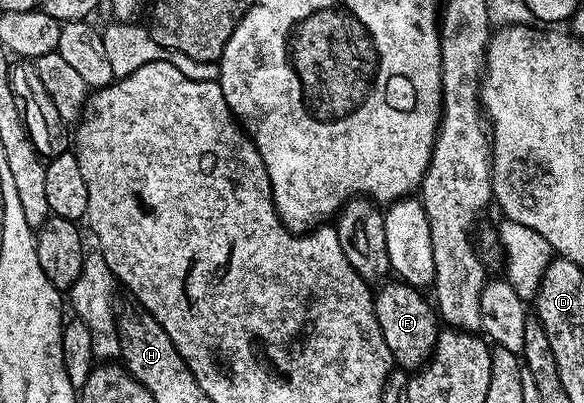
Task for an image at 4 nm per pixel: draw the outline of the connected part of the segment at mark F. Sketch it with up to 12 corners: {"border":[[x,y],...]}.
{"border":[[385,281],[374,294],[393,363],[432,357],[442,329],[417,287]]}

